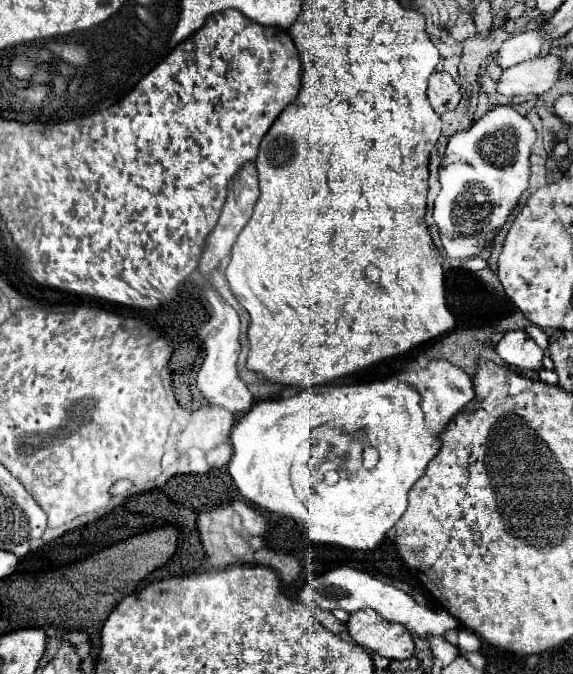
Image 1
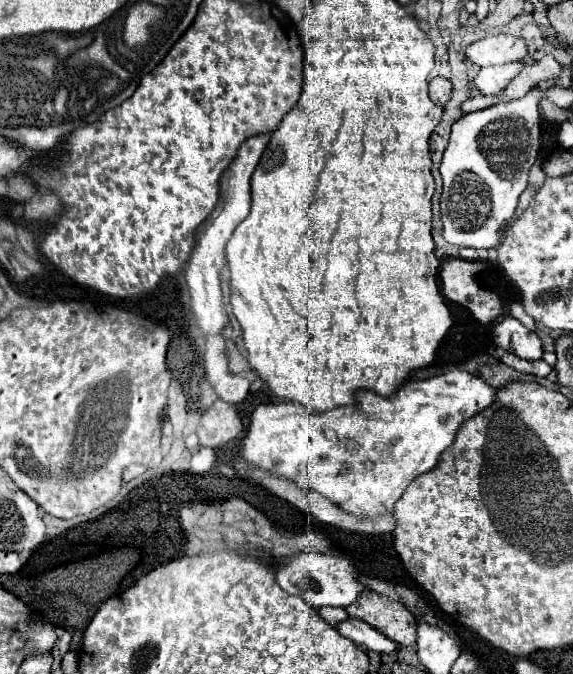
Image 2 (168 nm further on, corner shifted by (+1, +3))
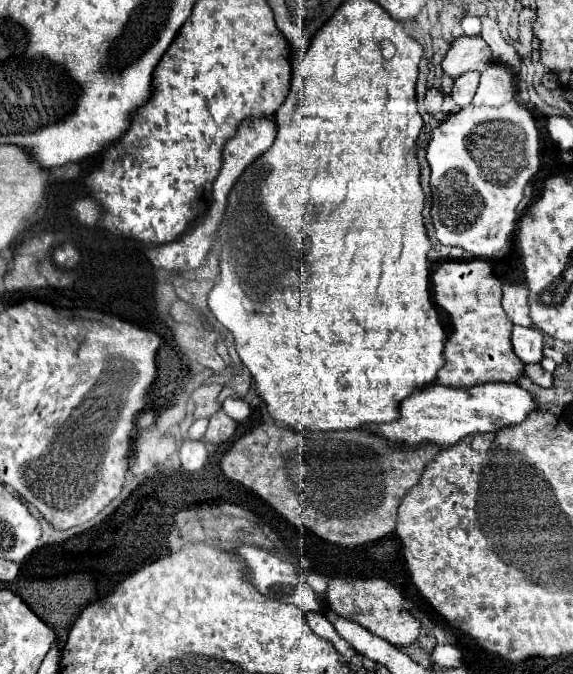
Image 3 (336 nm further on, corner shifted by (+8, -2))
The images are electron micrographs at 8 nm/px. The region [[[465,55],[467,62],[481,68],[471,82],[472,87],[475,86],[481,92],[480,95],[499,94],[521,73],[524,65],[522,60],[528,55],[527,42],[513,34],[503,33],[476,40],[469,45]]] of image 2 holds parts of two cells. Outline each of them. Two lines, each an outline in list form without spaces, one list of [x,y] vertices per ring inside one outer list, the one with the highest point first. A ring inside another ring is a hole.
[[[503,33],[476,40],[469,45],[465,55],[467,62],[479,67],[521,62],[528,55],[527,42],[513,34]]]
[[[510,62],[501,66],[480,67],[479,73],[472,80],[472,87],[475,86],[481,92],[480,95],[494,95],[503,92],[510,81],[513,81],[521,70],[524,62]]]

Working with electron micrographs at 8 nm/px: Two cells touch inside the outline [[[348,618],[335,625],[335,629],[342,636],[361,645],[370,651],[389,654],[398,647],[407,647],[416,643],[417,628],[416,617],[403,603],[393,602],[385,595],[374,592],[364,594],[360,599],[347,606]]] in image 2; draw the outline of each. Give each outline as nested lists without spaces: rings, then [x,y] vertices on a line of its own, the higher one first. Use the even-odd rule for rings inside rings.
[[[374,592],[364,594],[347,606],[348,617],[363,620],[387,639],[395,641],[398,647],[416,643],[416,617],[403,603],[393,602],[385,595]]]
[[[348,617],[337,623],[334,628],[345,638],[370,651],[389,654],[398,650],[395,641],[387,639],[385,635],[375,631],[375,628],[364,623],[363,620]]]

